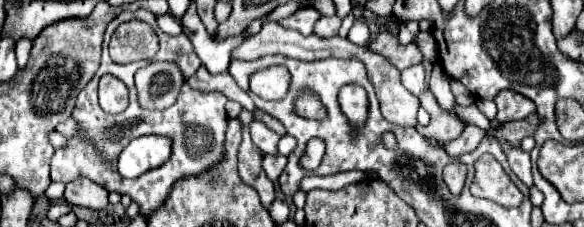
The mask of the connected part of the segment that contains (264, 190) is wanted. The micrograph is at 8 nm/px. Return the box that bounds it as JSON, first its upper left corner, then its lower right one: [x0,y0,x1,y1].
[239,126,275,210]

